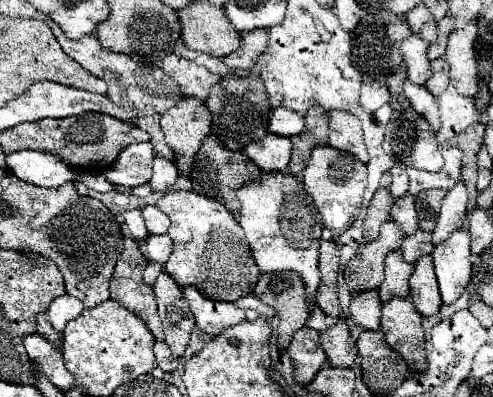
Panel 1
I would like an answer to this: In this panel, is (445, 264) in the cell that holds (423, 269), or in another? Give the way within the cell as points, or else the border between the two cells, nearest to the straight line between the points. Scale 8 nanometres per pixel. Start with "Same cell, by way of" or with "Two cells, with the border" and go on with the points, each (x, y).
Two cells, with the border (431, 254), (431, 256), (433, 257), (433, 264), (435, 267), (437, 282), (439, 285), (442, 306)

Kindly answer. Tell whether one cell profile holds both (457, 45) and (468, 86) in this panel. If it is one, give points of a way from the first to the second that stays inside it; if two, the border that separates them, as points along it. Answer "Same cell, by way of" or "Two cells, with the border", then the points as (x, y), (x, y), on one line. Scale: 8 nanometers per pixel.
Same cell, by way of (462, 66)

